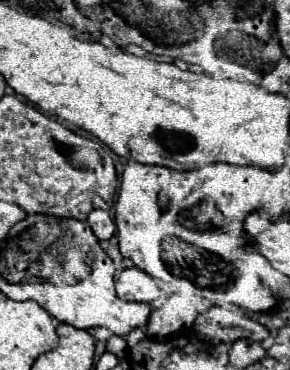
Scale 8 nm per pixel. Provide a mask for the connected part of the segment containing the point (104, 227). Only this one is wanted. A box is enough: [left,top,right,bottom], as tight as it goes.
[87,209,115,239]

